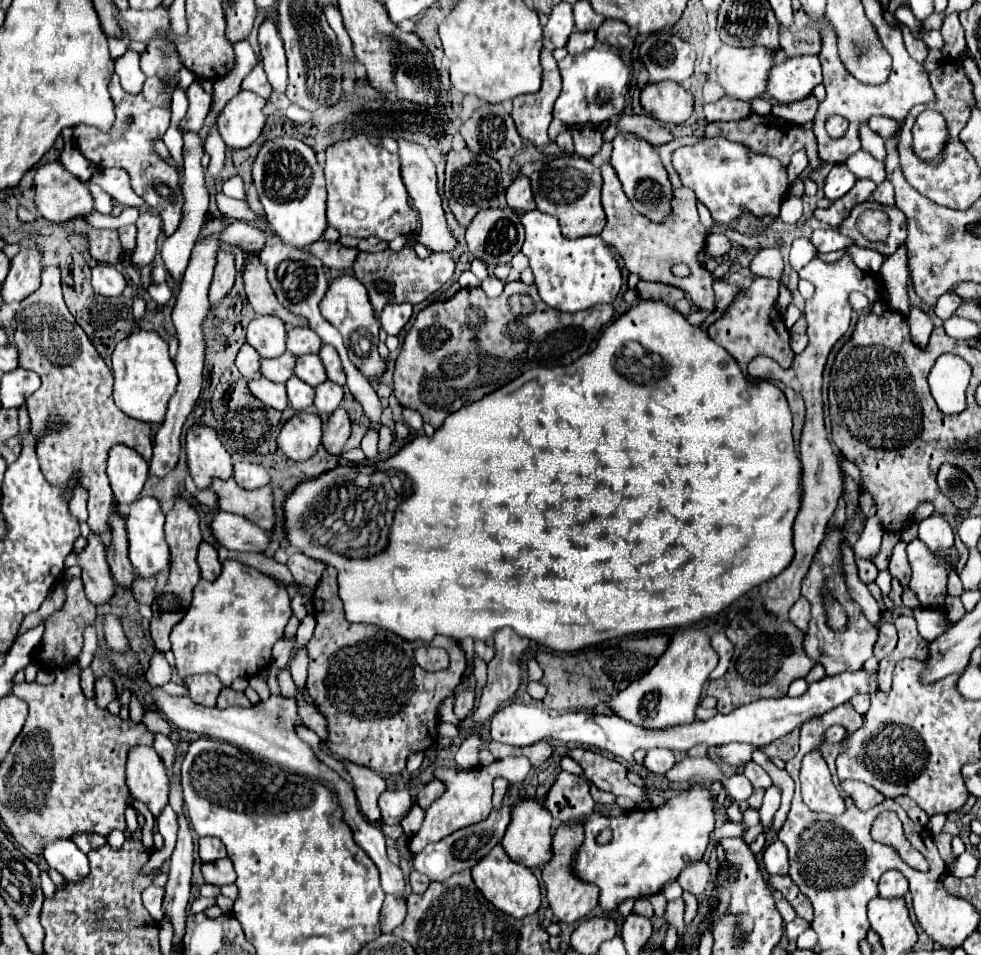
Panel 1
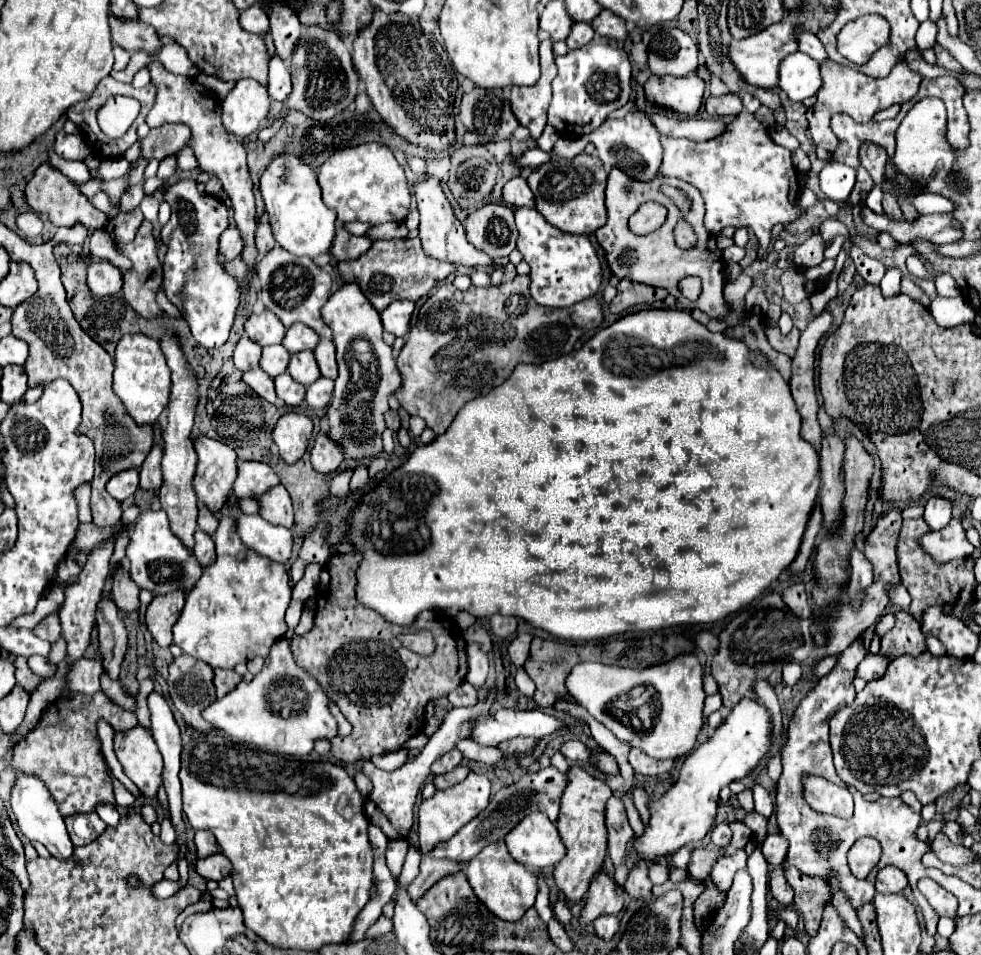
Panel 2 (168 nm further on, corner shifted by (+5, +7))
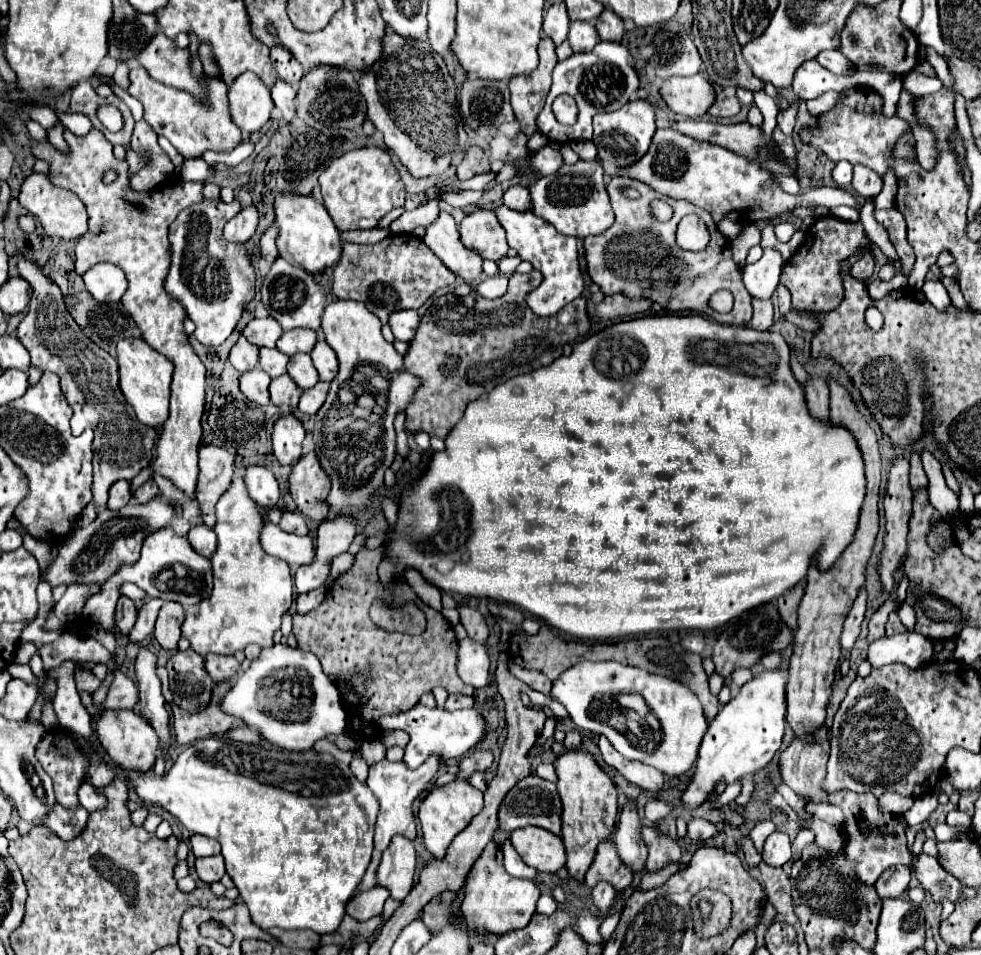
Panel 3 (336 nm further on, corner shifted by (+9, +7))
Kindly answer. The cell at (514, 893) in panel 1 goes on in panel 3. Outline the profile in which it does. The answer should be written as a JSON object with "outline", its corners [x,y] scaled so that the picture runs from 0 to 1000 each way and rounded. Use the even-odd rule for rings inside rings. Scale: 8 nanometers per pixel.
{"outline":[[[498,882],[486,903],[480,907],[472,928],[472,945],[470,955],[476,968],[486,976],[515,978],[519,974],[535,972],[545,957],[545,947],[549,942],[549,928],[541,921],[523,919],[515,913],[513,907],[513,890],[507,882]]]}

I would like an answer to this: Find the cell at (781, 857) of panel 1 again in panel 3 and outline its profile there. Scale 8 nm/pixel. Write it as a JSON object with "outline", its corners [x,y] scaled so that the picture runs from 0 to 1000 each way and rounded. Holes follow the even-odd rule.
{"outline":[[[790,869],[778,884],[778,903],[784,907],[798,907],[806,898],[806,880],[800,871]]]}

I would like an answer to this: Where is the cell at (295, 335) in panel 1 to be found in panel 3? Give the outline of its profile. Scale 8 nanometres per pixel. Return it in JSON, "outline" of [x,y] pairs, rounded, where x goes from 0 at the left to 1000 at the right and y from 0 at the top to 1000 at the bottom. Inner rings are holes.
{"outline":[[[293,346],[282,356],[282,366],[286,366],[293,373],[299,373],[303,369],[317,369],[321,362],[321,348],[319,346]]]}

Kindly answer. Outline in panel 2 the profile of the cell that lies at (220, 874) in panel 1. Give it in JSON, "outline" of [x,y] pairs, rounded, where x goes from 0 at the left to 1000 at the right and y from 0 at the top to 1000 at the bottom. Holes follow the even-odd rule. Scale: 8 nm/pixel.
{"outline":[[[217,894],[201,901],[201,913],[209,921],[227,921],[235,915],[235,903],[227,894]]]}

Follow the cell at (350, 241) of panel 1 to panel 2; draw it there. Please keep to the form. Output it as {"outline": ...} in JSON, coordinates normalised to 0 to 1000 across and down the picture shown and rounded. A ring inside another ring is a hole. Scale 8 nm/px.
{"outline":[[[392,232],[392,235],[384,235],[380,237],[374,247],[380,247],[382,251],[384,249],[413,249],[417,245],[415,237],[413,235],[407,235],[407,232]]]}

